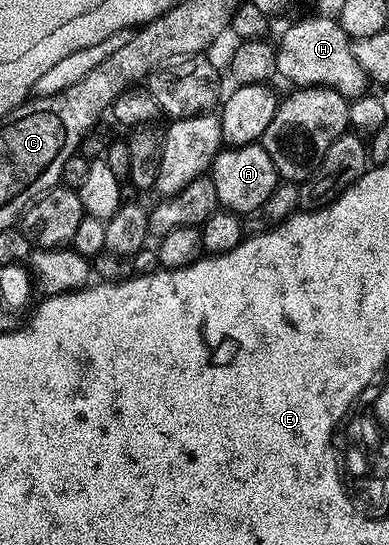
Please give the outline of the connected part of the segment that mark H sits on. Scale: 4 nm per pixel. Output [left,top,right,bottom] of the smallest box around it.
[275,17,370,100]

